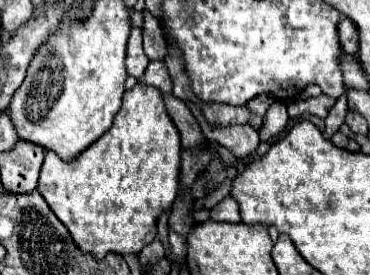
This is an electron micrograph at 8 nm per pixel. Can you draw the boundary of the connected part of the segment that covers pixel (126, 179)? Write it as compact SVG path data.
M138 82L132 90L124 92L122 108L116 114L110 130L102 134L96 142L92 142L74 160L62 160L52 150L46 152L38 180L38 192L44 196L52 212L70 230L80 250L92 252L96 258L104 258L108 252L138 254L142 246L150 244L156 238L156 224L160 214L168 212L176 200L178 174L182 164L180 154L180 134L166 114L162 92L154 86Z

